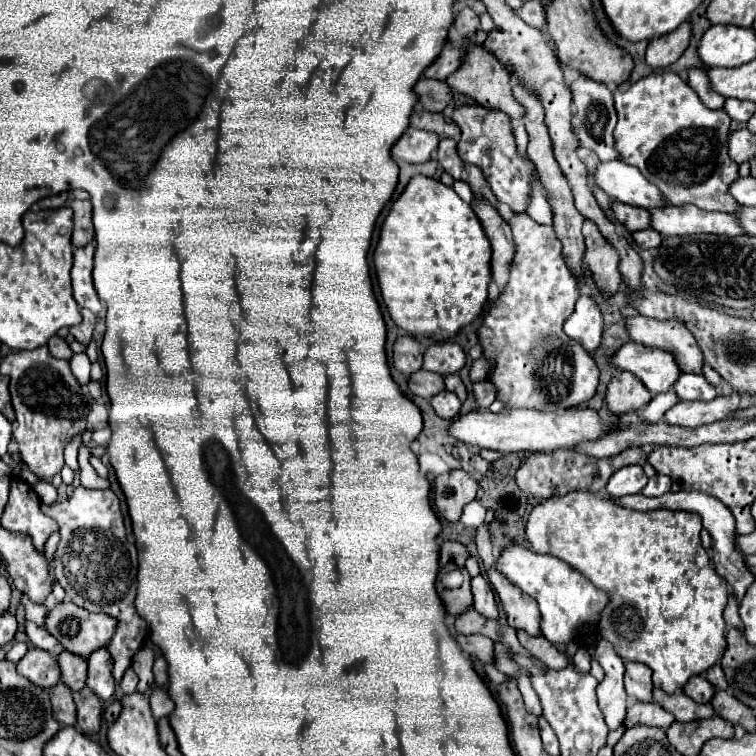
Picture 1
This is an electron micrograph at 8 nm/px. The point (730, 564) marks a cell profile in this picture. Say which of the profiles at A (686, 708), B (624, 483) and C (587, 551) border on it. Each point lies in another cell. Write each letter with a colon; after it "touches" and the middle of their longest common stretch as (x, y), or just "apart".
A: apart
B: touches (626, 495)
C: touches (660, 508)

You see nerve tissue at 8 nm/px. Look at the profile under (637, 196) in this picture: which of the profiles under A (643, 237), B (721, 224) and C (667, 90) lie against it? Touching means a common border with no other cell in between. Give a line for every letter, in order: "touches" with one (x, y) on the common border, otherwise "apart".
A: apart
B: touches (659, 206)
C: touches (647, 179)

